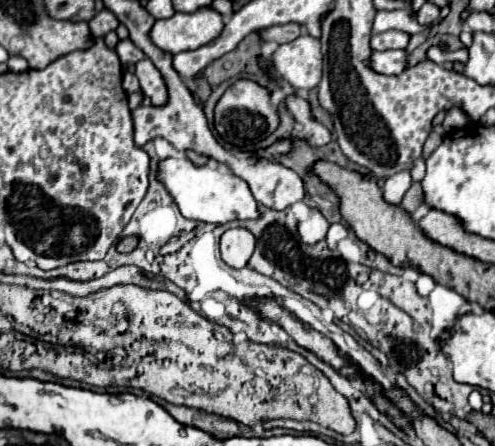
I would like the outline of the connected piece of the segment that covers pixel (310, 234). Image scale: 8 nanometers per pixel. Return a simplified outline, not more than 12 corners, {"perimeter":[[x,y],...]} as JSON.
{"perimeter":[[317,209],[297,223],[303,243],[325,239],[329,221]]}

